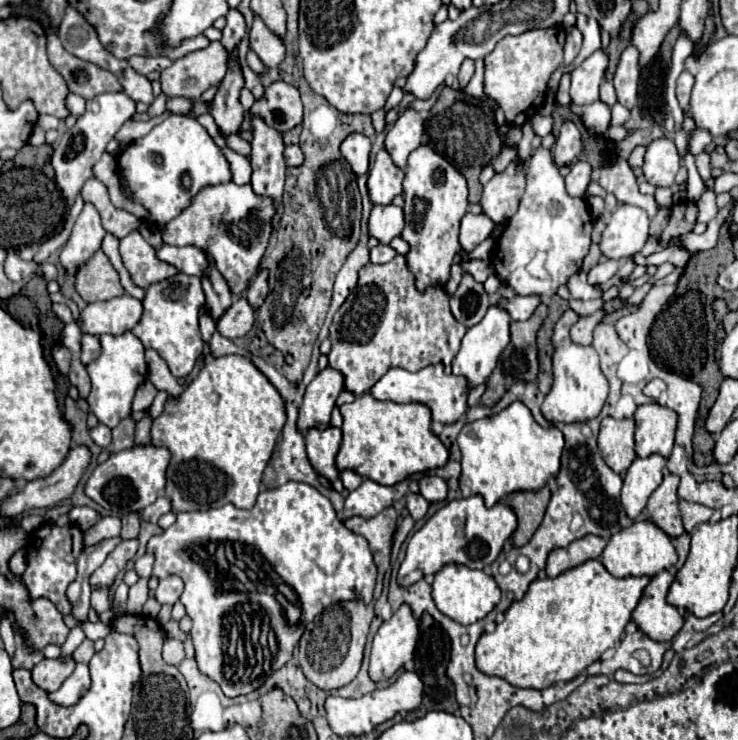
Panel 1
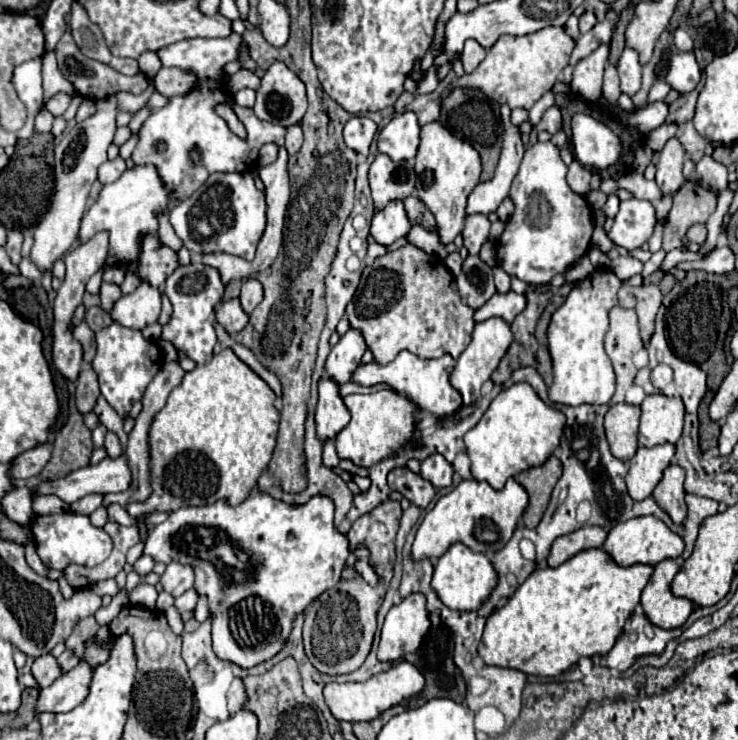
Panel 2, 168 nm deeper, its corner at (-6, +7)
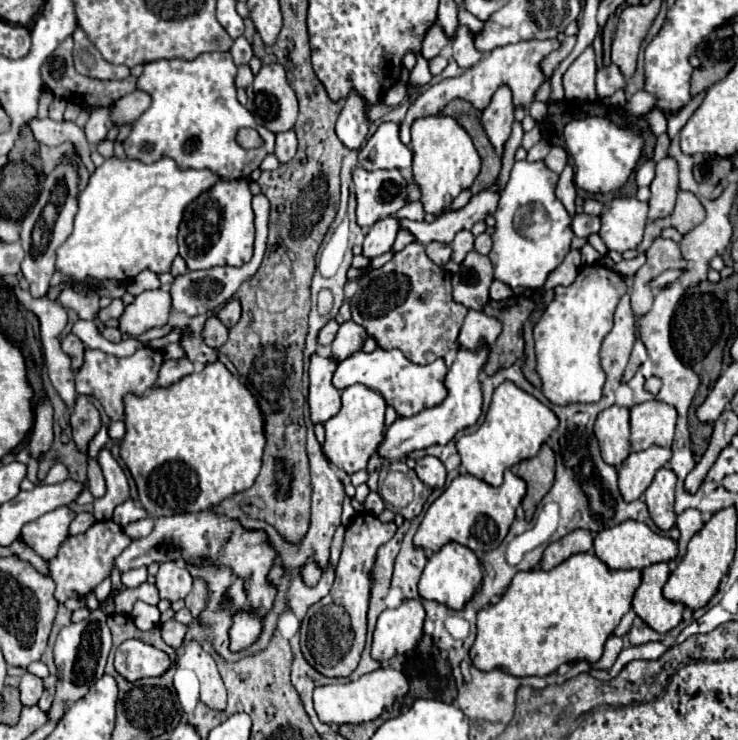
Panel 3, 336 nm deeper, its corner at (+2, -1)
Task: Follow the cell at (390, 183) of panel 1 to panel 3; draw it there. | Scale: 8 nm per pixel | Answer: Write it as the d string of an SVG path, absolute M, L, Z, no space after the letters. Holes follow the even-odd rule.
M358 167L354 171L356 189L356 217L358 225L368 229L376 221L394 215L406 205L406 185L398 169L390 171L366 171Z

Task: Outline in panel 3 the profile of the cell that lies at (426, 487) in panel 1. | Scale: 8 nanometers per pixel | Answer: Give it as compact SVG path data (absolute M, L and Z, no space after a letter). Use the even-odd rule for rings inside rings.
M422 457L416 461L416 473L428 487L444 487L446 467L438 457Z

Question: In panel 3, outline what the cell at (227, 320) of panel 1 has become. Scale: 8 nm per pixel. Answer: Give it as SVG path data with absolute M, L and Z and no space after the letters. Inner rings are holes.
M216 315L208 317L206 323L204 323L202 341L212 349L220 349L226 339L228 339L228 329L222 325L222 321Z

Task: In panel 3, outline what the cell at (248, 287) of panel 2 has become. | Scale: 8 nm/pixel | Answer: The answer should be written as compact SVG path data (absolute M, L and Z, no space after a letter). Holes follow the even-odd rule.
M236 299L228 301L228 303L216 313L216 317L218 317L228 329L234 327L234 325L238 323L238 319L240 319L240 301L236 301Z

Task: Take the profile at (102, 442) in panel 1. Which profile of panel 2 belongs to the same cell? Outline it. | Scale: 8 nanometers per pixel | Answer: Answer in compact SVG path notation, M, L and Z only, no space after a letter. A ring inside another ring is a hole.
M108 431L108 433L106 433L106 439L104 439L104 447L106 447L106 451L108 451L108 455L110 455L110 457L118 457L118 455L122 453L120 441L118 441L116 433L112 433L112 431Z

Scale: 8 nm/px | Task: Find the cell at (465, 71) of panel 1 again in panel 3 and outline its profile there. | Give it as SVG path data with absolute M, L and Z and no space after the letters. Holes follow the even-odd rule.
M460 25L454 37L454 59L458 61L460 67L468 69L480 61L482 53L474 47L474 33L466 27Z

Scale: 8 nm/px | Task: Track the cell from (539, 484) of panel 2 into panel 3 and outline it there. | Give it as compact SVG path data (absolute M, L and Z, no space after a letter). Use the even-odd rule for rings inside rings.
M544 443L534 459L524 459L516 465L516 473L526 481L528 491L522 501L526 519L532 519L536 505L554 483L554 451Z

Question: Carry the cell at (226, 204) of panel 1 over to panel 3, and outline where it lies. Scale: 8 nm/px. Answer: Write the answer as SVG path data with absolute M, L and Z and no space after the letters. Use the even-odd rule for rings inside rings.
M218 181L186 207L180 233L180 257L190 271L212 267L240 267L252 259L254 251L254 211L248 181Z

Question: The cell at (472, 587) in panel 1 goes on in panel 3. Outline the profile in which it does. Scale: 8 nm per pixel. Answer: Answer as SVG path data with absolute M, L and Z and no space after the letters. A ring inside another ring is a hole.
M450 541L440 551L432 553L428 557L422 577L418 581L418 593L422 599L432 599L432 601L448 605L450 609L460 611L472 599L472 595L480 587L480 583L482 583L482 571L480 571L480 563L478 563L478 557L474 555L474 551L470 551L468 547L464 547L460 543Z

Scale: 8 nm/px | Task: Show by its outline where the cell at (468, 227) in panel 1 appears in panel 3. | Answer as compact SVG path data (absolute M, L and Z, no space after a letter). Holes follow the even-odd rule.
M460 231L450 243L450 247L452 247L452 261L462 263L462 259L474 249L474 235L470 231Z

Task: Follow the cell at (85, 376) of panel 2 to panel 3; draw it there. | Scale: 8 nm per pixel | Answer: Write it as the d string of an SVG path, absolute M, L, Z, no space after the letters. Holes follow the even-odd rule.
M84 395L78 397L76 401L76 407L72 411L72 433L74 433L74 441L76 441L76 447L86 453L88 451L88 445L92 441L92 437L100 431L102 427L102 421L100 421L100 411L92 405L92 401Z

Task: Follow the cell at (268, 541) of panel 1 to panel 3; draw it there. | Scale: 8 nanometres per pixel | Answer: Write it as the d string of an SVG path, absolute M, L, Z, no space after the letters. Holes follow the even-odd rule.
M180 513L170 517L158 517L154 531L148 537L132 541L114 559L114 569L124 573L128 569L138 569L138 567L144 567L150 563L162 563L162 561L202 561L208 555L212 555L216 563L232 567L238 577L246 579L248 601L252 603L256 611L240 613L234 617L234 623L230 629L230 649L240 651L258 639L262 631L260 615L264 615L272 607L272 601L276 595L274 585L268 585L266 581L268 569L274 565L276 553L266 541L266 535L262 531L244 531L236 521L224 515L214 515L214 513Z

